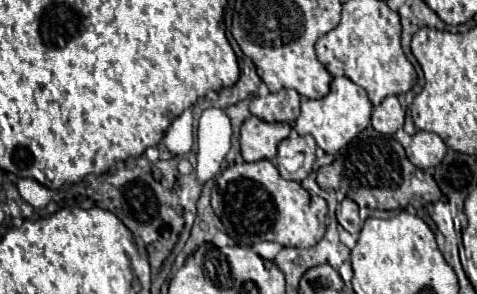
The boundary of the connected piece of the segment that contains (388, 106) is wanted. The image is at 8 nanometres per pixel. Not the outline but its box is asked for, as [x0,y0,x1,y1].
[372,96,405,136]

